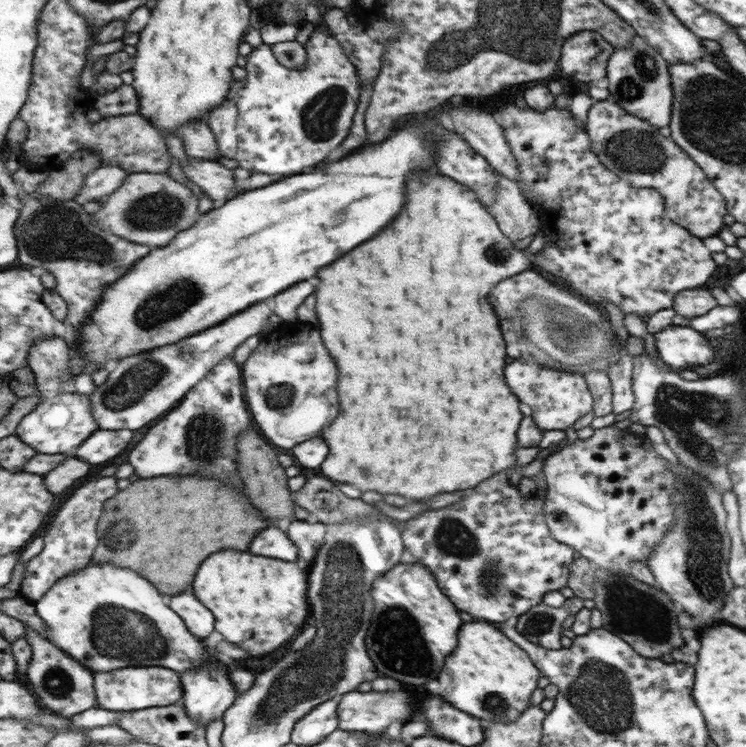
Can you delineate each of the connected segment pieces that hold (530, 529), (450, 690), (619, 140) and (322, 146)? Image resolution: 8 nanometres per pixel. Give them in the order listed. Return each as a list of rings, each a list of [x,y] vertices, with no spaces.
[[[499,472],[493,480],[477,484],[473,494],[463,500],[445,506],[443,510],[433,510],[415,515],[406,520],[400,532],[404,549],[408,550],[421,564],[427,566],[441,588],[449,590],[447,596],[453,596],[453,604],[471,616],[489,618],[489,622],[505,622],[507,618],[519,617],[541,603],[543,595],[559,591],[566,586],[571,564],[573,548],[549,538],[548,525],[543,515],[541,498],[523,498],[519,506],[519,492],[507,484],[507,474]]]
[[[471,622],[465,624],[465,632],[461,632],[461,648],[449,656],[449,664],[445,664],[445,672],[439,672],[439,696],[445,696],[449,704],[457,704],[463,712],[469,712],[471,716],[477,716],[481,720],[489,722],[513,722],[529,708],[529,696],[537,688],[539,669],[533,664],[528,653],[511,640],[507,640],[499,630],[495,630],[491,624],[485,622]]]
[[[600,100],[594,101],[587,111],[585,122],[583,123],[584,132],[592,146],[592,151],[597,156],[599,162],[613,172],[619,179],[625,181],[633,188],[655,189],[664,200],[664,211],[677,225],[686,228],[693,236],[705,239],[715,236],[719,228],[723,226],[725,214],[725,199],[721,197],[719,191],[711,181],[707,179],[705,173],[695,164],[695,161],[685,153],[684,149],[677,145],[670,138],[663,138],[659,130],[648,121],[641,120],[639,117],[626,113],[625,109],[613,103],[613,101]]]
[[[321,26],[313,31],[305,48],[309,54],[308,64],[293,70],[280,65],[271,45],[263,43],[257,47],[246,58],[247,76],[241,80],[233,80],[227,100],[204,117],[217,137],[221,156],[235,160],[237,166],[249,169],[251,174],[253,172],[280,176],[301,174],[307,166],[319,164],[349,134],[359,96],[356,66],[339,41],[333,39],[333,36]]]

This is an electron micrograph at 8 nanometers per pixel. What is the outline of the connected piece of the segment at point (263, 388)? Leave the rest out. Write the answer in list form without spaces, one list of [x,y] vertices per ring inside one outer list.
[[[303,324],[281,327],[267,333],[259,341],[253,354],[243,363],[244,398],[247,400],[255,426],[271,444],[284,449],[292,449],[306,440],[319,436],[321,428],[331,424],[337,416],[337,368],[325,346],[321,344],[321,334],[315,327]]]

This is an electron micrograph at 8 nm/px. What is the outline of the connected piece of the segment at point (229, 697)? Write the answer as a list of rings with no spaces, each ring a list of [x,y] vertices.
[[[227,663],[223,668],[209,666],[199,668],[197,672],[185,672],[185,696],[183,705],[188,715],[202,725],[211,724],[211,720],[223,719],[225,712],[233,706],[239,696]]]

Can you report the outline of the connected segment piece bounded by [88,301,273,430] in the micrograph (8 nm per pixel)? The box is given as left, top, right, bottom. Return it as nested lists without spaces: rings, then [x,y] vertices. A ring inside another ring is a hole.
[[[261,301],[243,312],[205,329],[195,335],[179,340],[175,344],[159,346],[135,356],[123,357],[109,379],[101,386],[96,385],[88,397],[93,406],[93,416],[101,430],[139,430],[185,398],[217,364],[235,356],[235,351],[247,338],[259,334],[271,320],[271,304]]]

